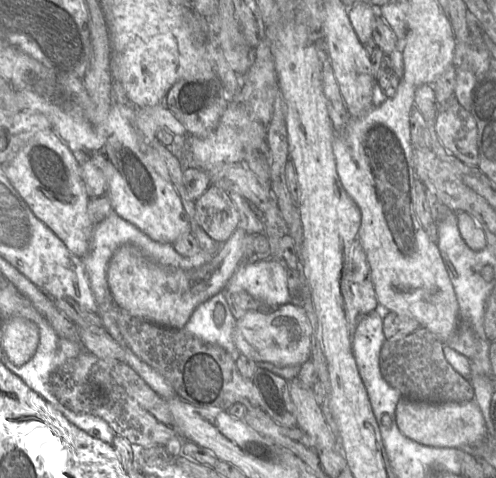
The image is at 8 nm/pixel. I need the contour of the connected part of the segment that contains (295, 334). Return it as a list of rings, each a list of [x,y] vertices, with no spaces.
[[[287,303],[271,311],[249,311],[236,320],[234,343],[239,354],[256,363],[269,362],[281,367],[302,366],[311,355],[311,328],[305,310]]]

